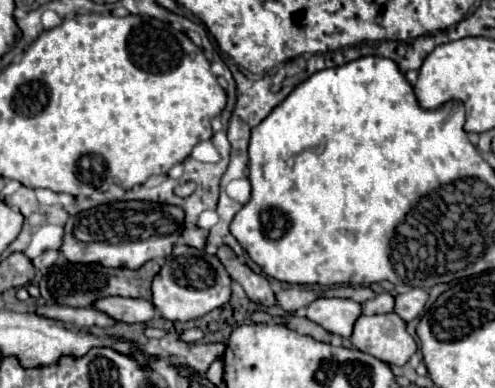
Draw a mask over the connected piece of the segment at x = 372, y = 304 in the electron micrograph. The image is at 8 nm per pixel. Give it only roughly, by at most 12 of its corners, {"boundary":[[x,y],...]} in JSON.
{"boundary":[[384,292],[362,304],[364,314],[394,312],[394,296]]}

